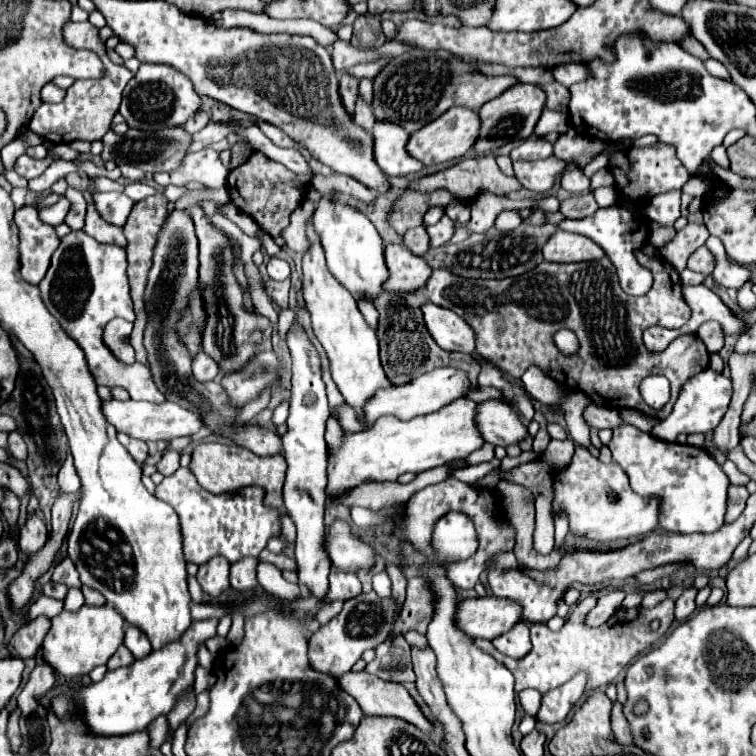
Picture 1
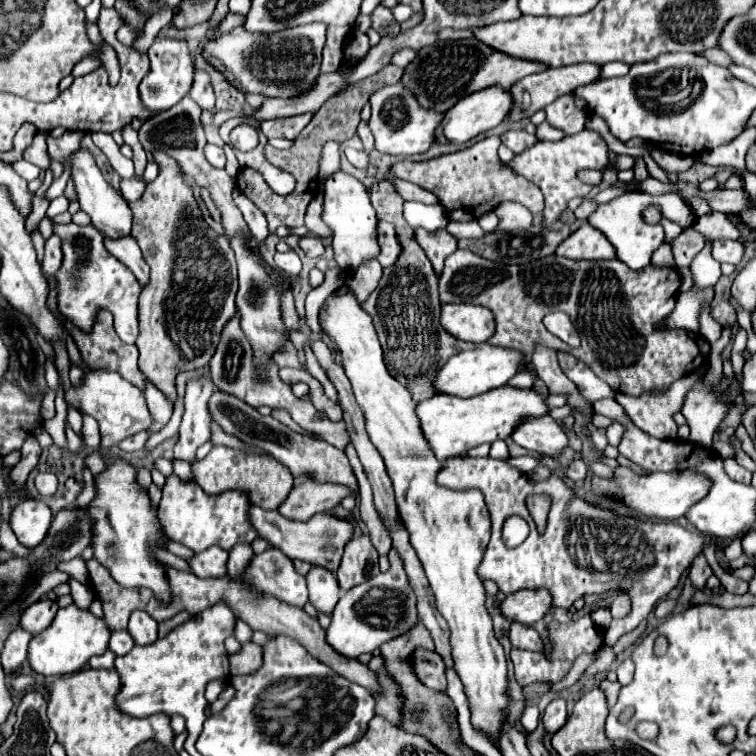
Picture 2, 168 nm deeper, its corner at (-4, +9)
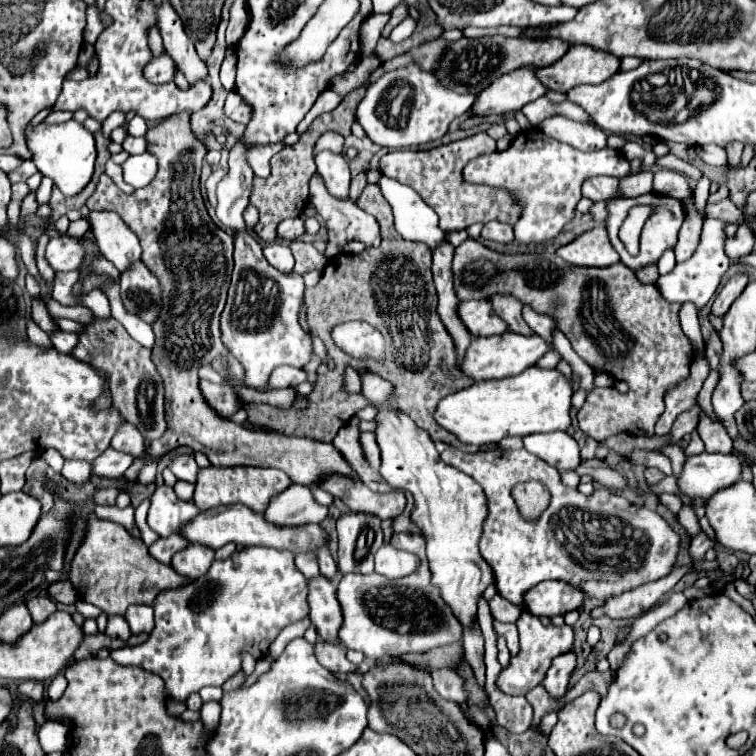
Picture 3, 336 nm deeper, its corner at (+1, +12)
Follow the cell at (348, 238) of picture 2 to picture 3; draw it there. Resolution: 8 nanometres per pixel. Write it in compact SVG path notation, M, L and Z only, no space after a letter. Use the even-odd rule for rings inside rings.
M323 150L315 156L317 172L323 176L327 190L337 198L349 198L349 164L343 154L333 154L329 150Z

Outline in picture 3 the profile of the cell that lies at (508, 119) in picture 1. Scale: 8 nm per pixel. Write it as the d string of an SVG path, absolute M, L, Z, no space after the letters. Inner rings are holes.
M583 44L569 48L567 54L555 64L539 68L537 76L543 78L543 84L549 90L565 94L579 84L601 84L603 80L611 78L619 66L621 58Z

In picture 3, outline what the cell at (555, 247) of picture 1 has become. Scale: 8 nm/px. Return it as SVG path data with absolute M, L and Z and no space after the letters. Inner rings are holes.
M595 226L593 230L585 232L583 236L575 238L567 246L561 246L557 254L575 266L613 266L619 262L619 254L615 248L611 248L607 228L605 226Z

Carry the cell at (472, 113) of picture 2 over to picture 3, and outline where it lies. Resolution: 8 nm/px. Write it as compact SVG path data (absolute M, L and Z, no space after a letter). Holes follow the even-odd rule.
M519 68L515 72L497 78L489 88L485 88L479 94L471 112L483 116L515 112L545 94L547 88L539 84L539 78L535 76L535 68Z

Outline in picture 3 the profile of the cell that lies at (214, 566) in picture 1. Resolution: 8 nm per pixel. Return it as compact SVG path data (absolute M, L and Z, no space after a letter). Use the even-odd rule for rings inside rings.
M189 544L173 556L171 566L181 576L195 580L207 572L207 568L213 564L213 560L215 560L215 552L211 548L207 548L203 544Z

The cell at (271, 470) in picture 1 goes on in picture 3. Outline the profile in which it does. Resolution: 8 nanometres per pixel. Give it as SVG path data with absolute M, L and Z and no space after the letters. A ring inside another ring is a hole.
M235 466L235 468L201 468L199 478L195 484L195 496L193 502L199 510L217 508L221 504L245 504L247 508L263 514L269 506L271 498L281 494L293 484L293 480L275 468L251 468L251 466Z

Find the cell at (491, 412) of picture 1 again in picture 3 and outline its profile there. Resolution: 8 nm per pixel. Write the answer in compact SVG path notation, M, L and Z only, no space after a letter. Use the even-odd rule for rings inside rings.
M555 430L555 432L547 432L547 434L525 436L523 444L531 454L537 454L541 460L551 464L559 472L575 470L581 464L579 446L567 432Z

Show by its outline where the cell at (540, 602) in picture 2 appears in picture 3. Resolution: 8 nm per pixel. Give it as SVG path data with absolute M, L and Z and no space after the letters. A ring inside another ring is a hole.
M547 580L531 588L525 596L525 606L535 616L557 616L567 614L571 610L581 610L585 604L585 594L579 592L573 584Z

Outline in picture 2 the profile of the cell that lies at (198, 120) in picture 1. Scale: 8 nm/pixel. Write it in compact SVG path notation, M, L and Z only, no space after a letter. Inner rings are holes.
M196 69L194 83L192 83L192 89L190 89L190 97L202 111L214 109L214 91L212 91L212 85L210 85L210 77L204 71Z

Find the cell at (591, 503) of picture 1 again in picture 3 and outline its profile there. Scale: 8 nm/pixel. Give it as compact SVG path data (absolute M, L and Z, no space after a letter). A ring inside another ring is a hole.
M701 452L687 458L683 474L679 478L679 488L689 498L711 498L719 488L729 488L741 478L743 464L751 466L753 458L749 454L718 454Z

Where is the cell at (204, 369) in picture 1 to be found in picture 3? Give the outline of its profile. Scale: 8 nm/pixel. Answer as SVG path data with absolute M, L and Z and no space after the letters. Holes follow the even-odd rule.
M181 454L181 456L175 456L175 458L171 460L169 468L171 468L171 472L175 474L175 478L177 478L177 480L187 480L187 482L195 484L199 466L197 466L197 462L195 462L195 458L193 458L191 454Z

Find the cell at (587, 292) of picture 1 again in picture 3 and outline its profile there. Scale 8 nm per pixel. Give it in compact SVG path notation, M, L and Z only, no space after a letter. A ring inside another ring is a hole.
M465 240L461 246L455 248L453 258L453 276L455 276L455 290L461 300L467 298L489 298L491 294L511 294L519 298L523 304L531 304L535 312L549 314L557 320L557 326L565 336L571 340L573 350L585 360L591 368L603 368L615 380L623 380L629 384L629 392L621 394L617 388L593 388L589 392L583 408L577 414L579 428L595 438L597 442L607 440L609 436L603 434L639 434L639 436L655 436L653 422L657 422L659 414L663 412L663 396L667 390L675 388L687 378L693 348L679 324L679 308L681 304L667 302L655 284L641 284L625 264L617 262L607 268L583 268L573 266L561 260L557 254L543 250L533 254L503 254L483 246L479 240Z

